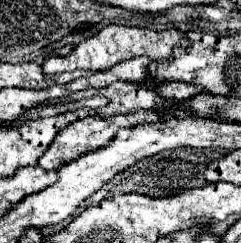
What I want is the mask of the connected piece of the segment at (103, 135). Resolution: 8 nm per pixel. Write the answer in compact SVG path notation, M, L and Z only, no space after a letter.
M149 109L149 111L135 111L135 113L127 113L127 115L113 115L113 117L99 117L99 115L91 115L85 119L79 119L71 125L67 125L63 131L57 133L57 137L53 139L53 143L49 145L49 149L41 155L39 165L43 169L59 169L61 165L69 163L69 159L77 159L77 155L85 153L85 151L93 151L93 147L101 147L101 143L109 143L109 139L113 139L113 131L117 131L117 127L131 127L133 123L143 123L143 121L161 121L167 115L157 115L157 111Z

